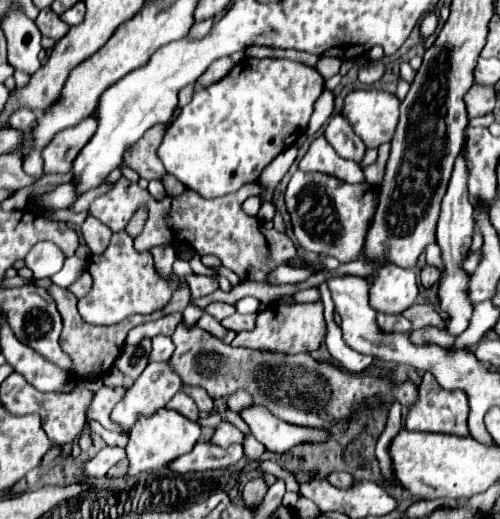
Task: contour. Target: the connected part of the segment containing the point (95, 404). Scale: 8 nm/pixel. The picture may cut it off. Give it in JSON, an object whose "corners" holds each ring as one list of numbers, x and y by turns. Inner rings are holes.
{"corners":[[102,386,94,396,92,396,92,402,86,410,86,420,94,420,94,422,100,422,106,430,114,430,114,424,110,424,110,412,114,408,116,402,122,400,124,396,124,388,108,388,108,386]]}

